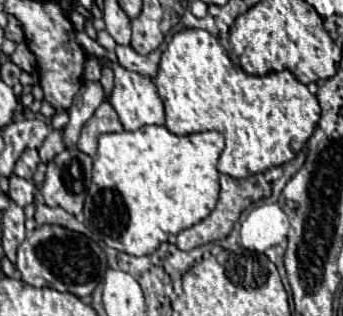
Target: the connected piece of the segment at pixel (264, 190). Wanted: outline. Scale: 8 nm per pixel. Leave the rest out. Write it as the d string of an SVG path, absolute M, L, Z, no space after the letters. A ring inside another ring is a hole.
M221 174L221 196L219 196L219 202L217 202L215 210L213 210L205 220L201 220L199 224L195 224L195 226L185 228L183 232L179 232L179 234L173 238L175 246L179 246L181 250L193 250L193 248L197 248L197 246L201 246L201 244L227 238L229 232L233 230L235 222L239 220L241 212L243 212L249 204L257 202L259 198L267 198L269 194L271 194L271 186L269 186L269 182L263 180L263 174L253 174L253 176L243 178L243 180L231 178L231 176L227 176L227 174Z

